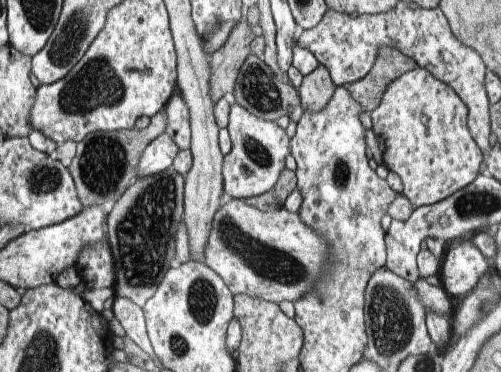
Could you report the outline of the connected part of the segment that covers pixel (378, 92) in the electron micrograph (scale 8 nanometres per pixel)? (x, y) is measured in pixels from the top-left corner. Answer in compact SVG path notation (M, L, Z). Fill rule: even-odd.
M380 47L378 57L368 75L360 81L348 83L346 89L360 103L364 111L371 113L378 107L388 83L392 83L396 77L416 67L416 61L404 55L401 48Z

